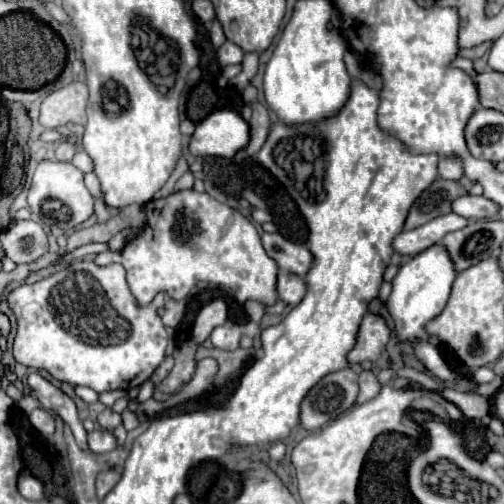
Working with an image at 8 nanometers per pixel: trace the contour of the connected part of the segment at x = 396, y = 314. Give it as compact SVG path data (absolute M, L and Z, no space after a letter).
M436 243L404 265L400 265L394 281L392 281L392 293L388 299L388 311L394 321L394 333L402 341L410 339L428 339L424 325L434 319L436 315L442 313L448 297L452 283L456 279L456 269L452 267L452 259L448 259L448 251L444 251L442 243Z

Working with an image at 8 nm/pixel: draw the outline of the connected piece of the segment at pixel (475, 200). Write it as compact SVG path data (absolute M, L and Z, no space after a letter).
M462 195L460 199L452 201L452 213L462 215L466 219L484 219L484 217L492 217L494 213L498 213L498 205L494 205L492 201L484 199L484 197L476 197L476 195Z

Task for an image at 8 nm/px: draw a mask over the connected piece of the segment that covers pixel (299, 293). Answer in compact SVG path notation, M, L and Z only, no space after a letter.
M288 271L278 273L278 297L288 305L300 303L304 299L304 277L292 275Z

